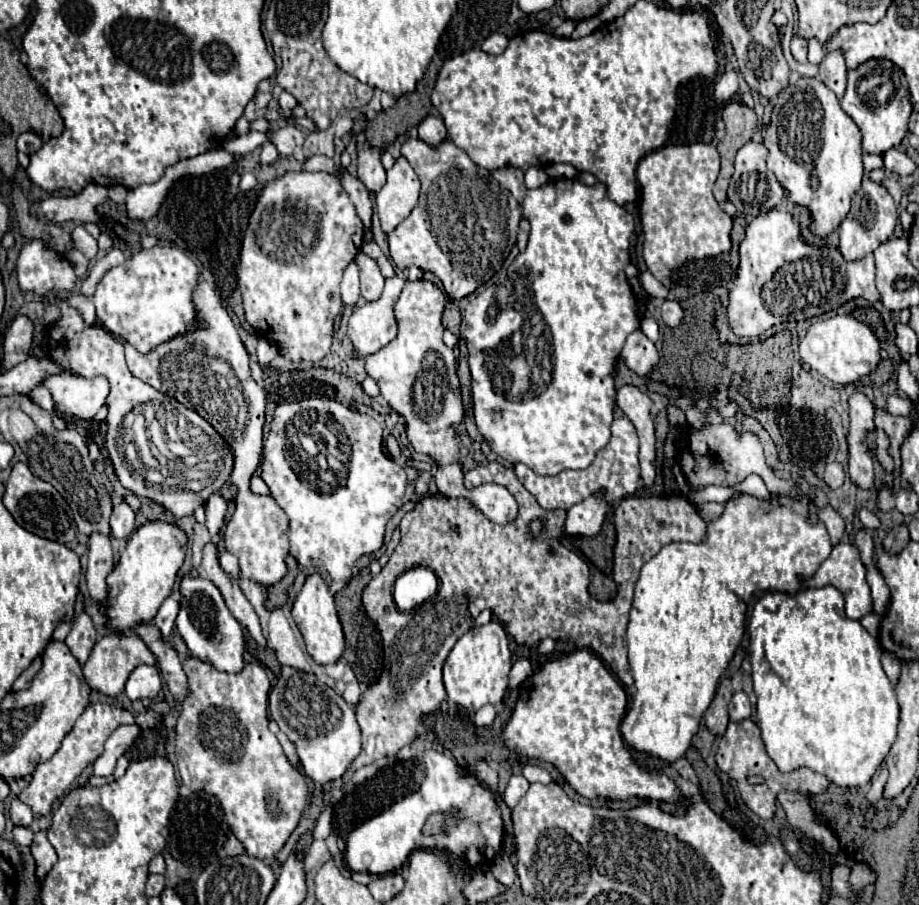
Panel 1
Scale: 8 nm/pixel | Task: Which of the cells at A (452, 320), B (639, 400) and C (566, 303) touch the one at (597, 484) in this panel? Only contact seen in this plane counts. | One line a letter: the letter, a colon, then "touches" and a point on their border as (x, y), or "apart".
A: apart
B: touches (638, 444)
C: touches (570, 468)

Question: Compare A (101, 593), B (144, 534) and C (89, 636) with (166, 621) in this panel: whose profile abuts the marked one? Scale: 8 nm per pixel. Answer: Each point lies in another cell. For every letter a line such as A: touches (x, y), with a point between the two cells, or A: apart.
A: apart
B: touches (159, 608)
C: apart

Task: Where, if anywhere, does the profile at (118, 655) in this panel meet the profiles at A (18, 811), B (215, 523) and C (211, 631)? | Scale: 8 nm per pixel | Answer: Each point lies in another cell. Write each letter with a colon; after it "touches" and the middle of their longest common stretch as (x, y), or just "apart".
A: apart
B: apart
C: apart

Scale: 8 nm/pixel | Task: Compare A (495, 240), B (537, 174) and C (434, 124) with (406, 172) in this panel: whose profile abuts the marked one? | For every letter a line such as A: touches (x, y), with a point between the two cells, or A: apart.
A: touches (418, 196)
B: apart
C: apart

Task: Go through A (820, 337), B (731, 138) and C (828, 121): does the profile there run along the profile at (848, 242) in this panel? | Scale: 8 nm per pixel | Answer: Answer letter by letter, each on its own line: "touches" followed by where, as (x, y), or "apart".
A: apart
B: apart
C: touches (850, 200)

